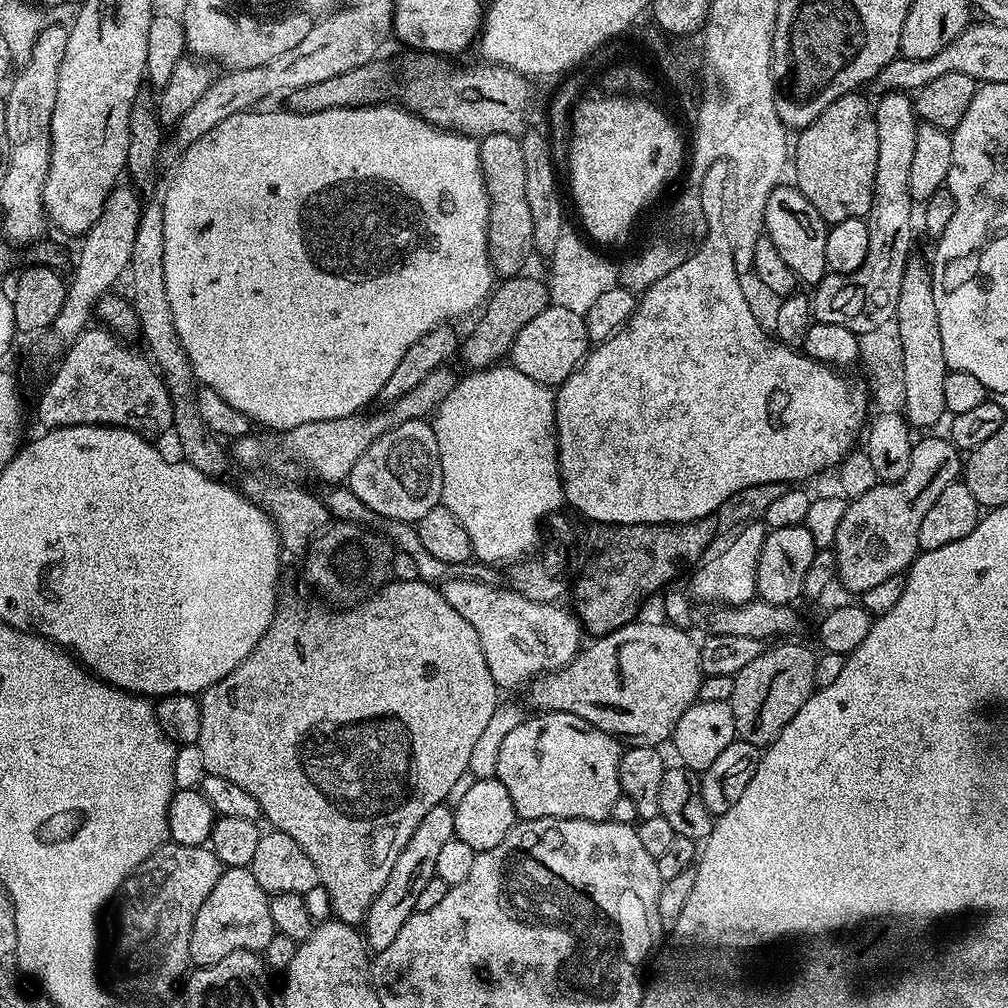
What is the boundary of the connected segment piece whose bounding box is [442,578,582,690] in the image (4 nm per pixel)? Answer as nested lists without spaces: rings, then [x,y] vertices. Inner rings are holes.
[[[467,578],[442,584],[446,602],[478,630],[478,642],[482,642],[482,654],[486,654],[497,689],[531,685],[537,676],[557,672],[574,659],[582,647],[582,625],[567,607],[534,602],[521,592],[500,587]]]

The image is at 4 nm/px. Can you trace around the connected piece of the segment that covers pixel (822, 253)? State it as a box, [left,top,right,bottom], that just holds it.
[763,182,829,286]

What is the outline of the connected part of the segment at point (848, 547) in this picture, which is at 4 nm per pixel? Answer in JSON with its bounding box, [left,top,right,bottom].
[834,434,962,594]

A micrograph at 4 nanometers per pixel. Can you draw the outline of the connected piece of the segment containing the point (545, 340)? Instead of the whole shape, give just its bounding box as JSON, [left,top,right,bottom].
[510,303,590,386]

